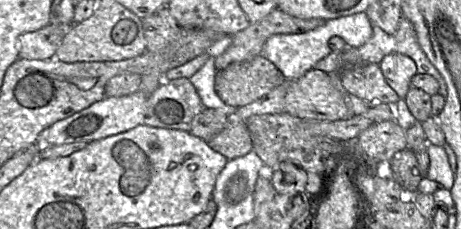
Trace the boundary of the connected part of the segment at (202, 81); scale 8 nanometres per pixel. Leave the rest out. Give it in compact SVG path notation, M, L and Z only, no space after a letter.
M209 57L205 64L189 78L205 108L218 109L229 118L234 118L237 108L226 105L215 91L215 58Z

